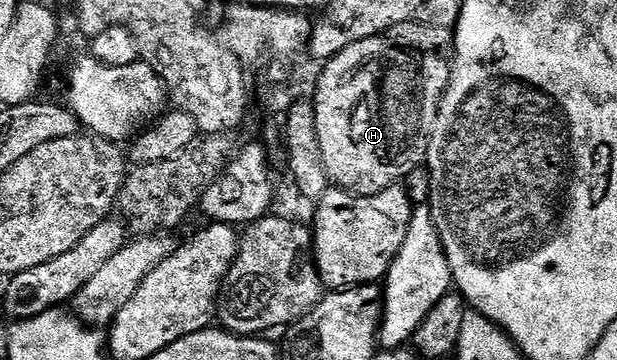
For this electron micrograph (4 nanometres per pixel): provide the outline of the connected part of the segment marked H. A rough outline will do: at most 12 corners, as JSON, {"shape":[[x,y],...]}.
{"shape":[[412,19],[324,64],[332,186],[377,197],[426,162],[452,30]]}

